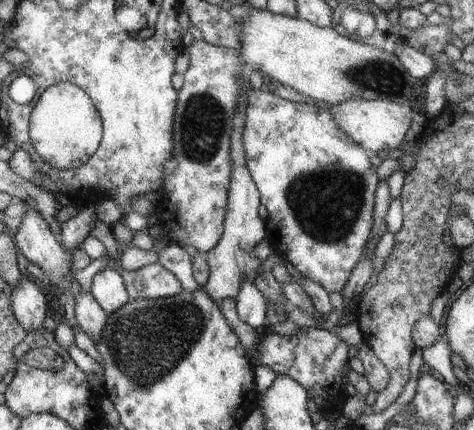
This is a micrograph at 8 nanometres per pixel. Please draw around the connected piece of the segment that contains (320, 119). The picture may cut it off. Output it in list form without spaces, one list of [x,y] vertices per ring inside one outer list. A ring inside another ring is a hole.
[[[251,88],[244,151],[268,211],[266,224],[274,251],[327,292],[342,293],[365,253],[373,226],[378,177],[363,146],[340,129],[330,110]]]

